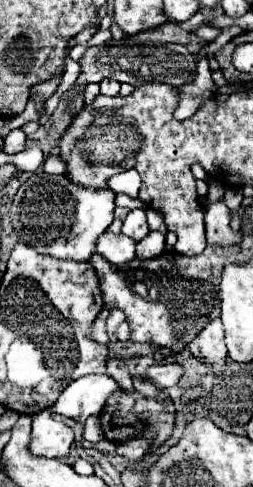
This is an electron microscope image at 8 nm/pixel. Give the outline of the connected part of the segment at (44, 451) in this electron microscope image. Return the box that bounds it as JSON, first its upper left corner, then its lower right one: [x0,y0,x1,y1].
[30,409,74,459]

